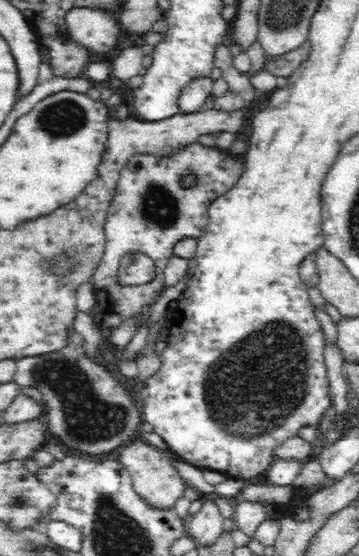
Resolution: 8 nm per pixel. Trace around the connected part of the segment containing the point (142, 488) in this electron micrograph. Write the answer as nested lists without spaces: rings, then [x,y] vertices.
[[[140,437],[133,439],[133,444],[120,452],[120,461],[130,472],[135,491],[139,492],[155,508],[175,508],[176,499],[185,492],[185,482],[176,470],[177,455],[170,448],[161,450],[149,445]]]

